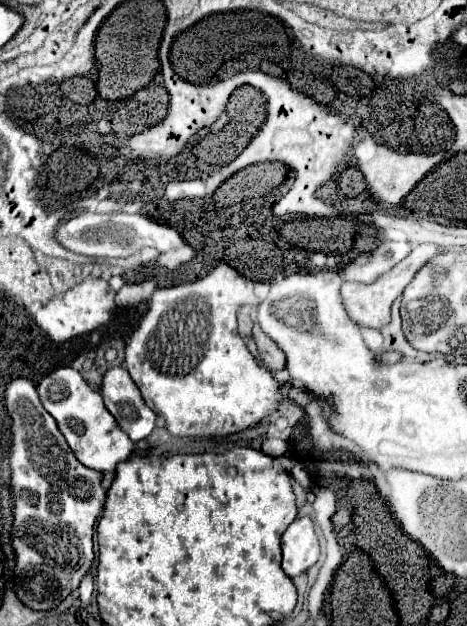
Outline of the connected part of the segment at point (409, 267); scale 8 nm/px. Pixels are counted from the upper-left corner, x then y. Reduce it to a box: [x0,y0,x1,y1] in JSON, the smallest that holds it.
[341,244,443,328]

